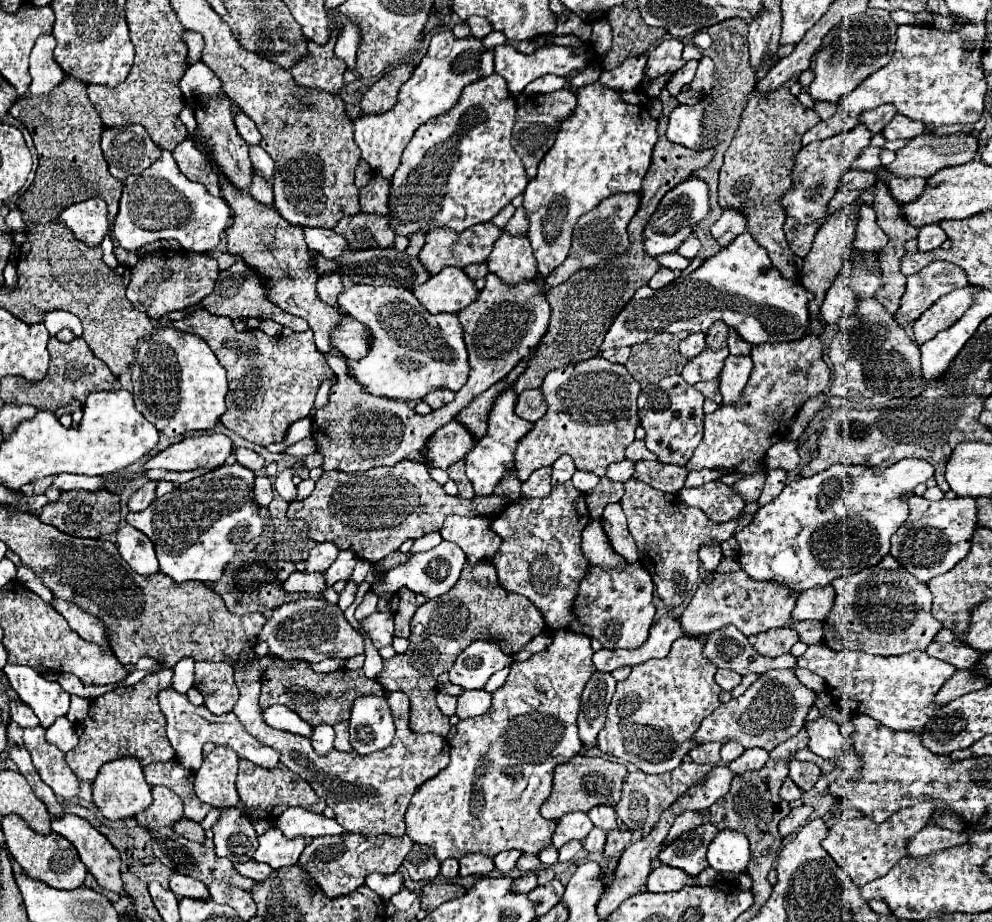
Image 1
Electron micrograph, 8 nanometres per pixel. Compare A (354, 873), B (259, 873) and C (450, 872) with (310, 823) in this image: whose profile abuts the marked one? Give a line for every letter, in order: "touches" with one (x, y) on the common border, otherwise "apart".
A: touches (325, 835)
B: apart
C: apart

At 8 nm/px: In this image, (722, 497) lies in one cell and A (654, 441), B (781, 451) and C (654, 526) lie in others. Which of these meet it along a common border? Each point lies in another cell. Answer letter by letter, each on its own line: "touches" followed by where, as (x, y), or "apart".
A: apart
B: apart
C: touches (704, 511)

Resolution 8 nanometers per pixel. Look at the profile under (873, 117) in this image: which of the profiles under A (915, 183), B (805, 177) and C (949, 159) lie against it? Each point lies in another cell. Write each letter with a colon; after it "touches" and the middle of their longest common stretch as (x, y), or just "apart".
A: apart
B: touches (867, 127)
C: apart

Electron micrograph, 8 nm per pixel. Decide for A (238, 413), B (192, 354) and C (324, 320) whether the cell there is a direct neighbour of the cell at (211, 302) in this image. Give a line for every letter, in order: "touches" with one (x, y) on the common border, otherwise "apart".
A: touches (216, 314)
B: apart
C: touches (269, 298)

